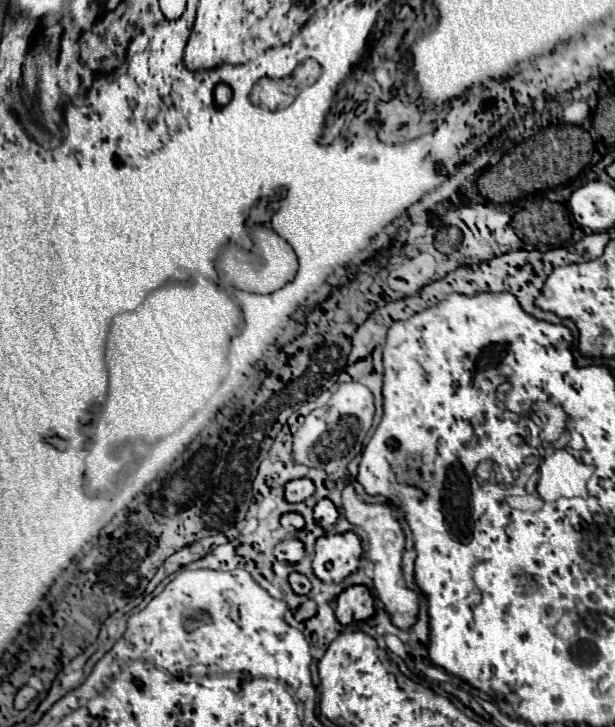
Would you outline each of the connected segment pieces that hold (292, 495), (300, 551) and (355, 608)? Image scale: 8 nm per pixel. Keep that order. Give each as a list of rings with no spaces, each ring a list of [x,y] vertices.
[[[307,478],[291,480],[285,485],[284,497],[287,502],[303,502],[305,498],[312,496],[315,491],[313,482]]]
[[[299,540],[281,542],[276,545],[274,555],[280,561],[297,563],[305,555],[304,544]]]
[[[351,586],[343,590],[337,598],[335,614],[343,626],[351,626],[355,622],[371,618],[375,614],[371,592],[365,586]]]

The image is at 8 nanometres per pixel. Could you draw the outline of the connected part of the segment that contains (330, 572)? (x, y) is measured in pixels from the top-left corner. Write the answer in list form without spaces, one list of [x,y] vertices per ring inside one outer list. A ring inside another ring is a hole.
[[[353,532],[323,536],[315,544],[313,572],[323,582],[341,582],[359,568],[361,552],[361,542]]]

